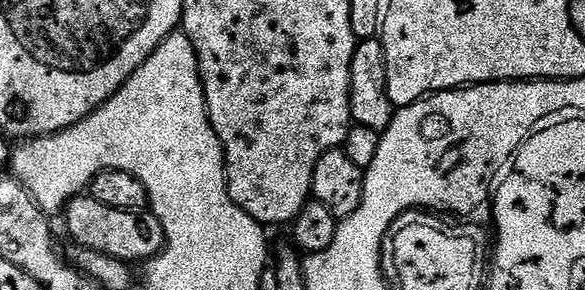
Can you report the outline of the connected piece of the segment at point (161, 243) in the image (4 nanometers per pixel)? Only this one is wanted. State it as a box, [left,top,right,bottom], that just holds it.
[66,193,166,263]

